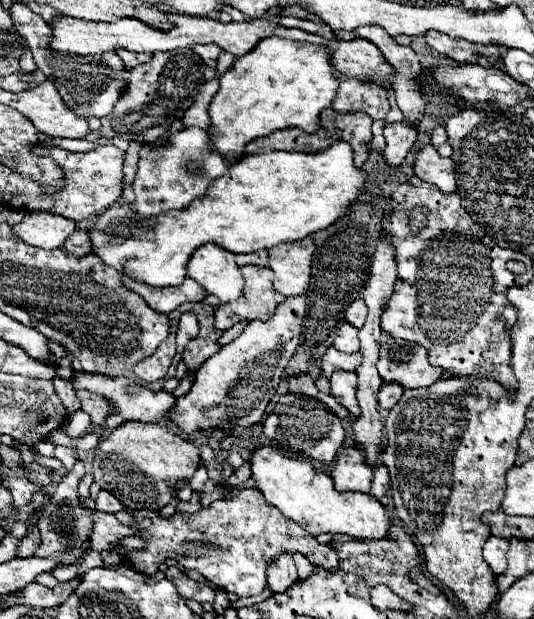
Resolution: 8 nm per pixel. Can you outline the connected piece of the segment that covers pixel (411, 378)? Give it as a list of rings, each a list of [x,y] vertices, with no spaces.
[[[388,338],[380,348],[378,372],[384,382],[398,382],[404,388],[426,388],[444,374],[442,368],[428,362],[426,348],[394,338]]]

